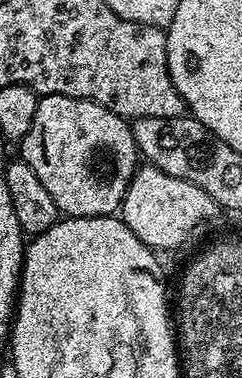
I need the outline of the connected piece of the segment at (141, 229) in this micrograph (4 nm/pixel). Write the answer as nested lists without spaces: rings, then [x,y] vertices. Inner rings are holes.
[[[144,165],[130,181],[124,198],[122,218],[125,225],[147,245],[157,252],[172,251],[203,219],[212,219],[218,214],[216,202],[198,185],[170,177],[162,169]]]

